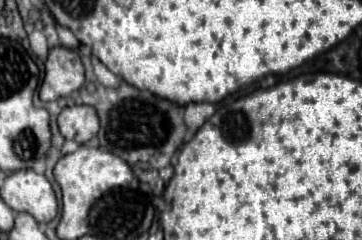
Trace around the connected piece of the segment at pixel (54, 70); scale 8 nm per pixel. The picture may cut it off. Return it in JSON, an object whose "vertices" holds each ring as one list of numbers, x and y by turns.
{"vertices":[[64,46,50,50,46,58,46,76,40,86,42,100,58,100,80,90,84,84,84,66,80,56]]}

